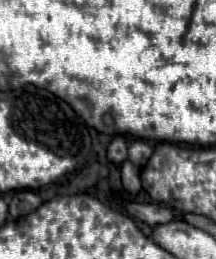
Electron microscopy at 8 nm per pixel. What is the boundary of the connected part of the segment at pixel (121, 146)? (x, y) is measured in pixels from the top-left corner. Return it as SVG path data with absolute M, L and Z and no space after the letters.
M116 136L110 144L108 144L108 158L114 162L114 164L122 164L126 160L126 138L124 136Z

